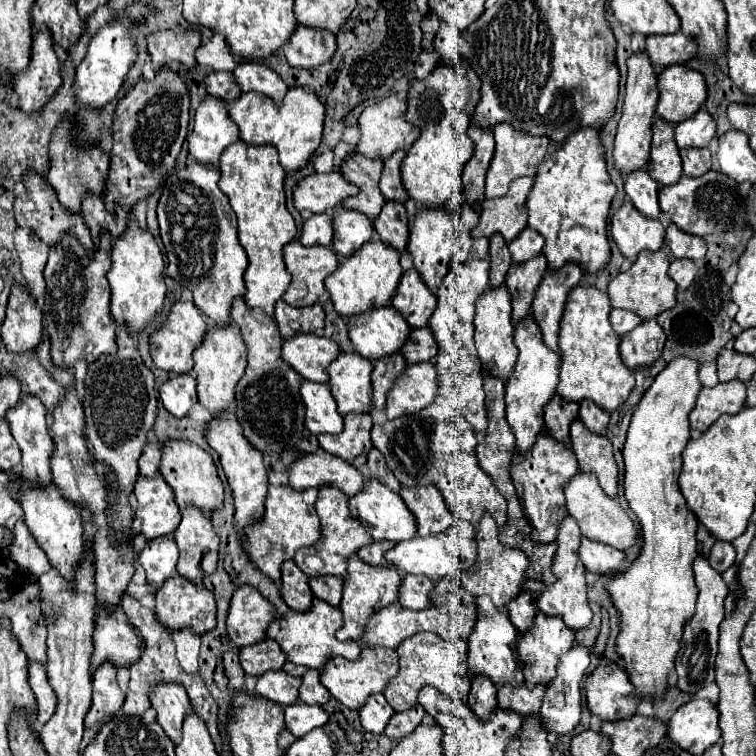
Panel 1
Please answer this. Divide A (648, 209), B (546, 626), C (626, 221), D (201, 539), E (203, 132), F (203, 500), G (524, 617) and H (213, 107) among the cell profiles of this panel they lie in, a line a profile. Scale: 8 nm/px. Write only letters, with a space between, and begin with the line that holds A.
A
B
C
D
E H
F
G

